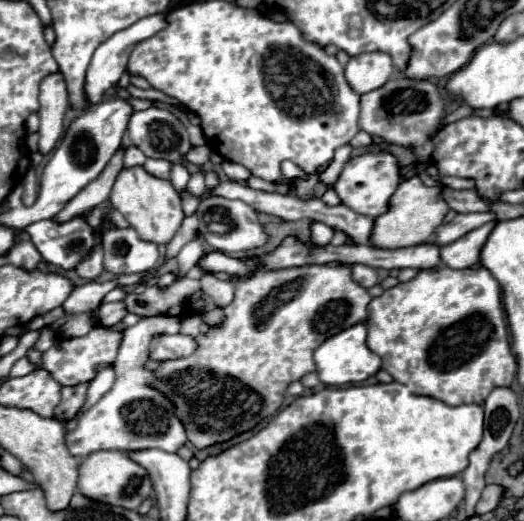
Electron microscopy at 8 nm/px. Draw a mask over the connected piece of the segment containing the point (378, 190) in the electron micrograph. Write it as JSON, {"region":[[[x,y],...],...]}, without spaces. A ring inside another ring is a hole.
{"region":[[[387,150],[367,152],[367,154],[351,158],[345,164],[339,180],[335,182],[335,192],[339,194],[341,204],[349,206],[353,212],[377,218],[383,212],[387,212],[389,200],[395,194],[395,188],[399,186],[399,182],[401,182],[399,164],[397,164],[397,158],[391,152],[387,152]]]}

